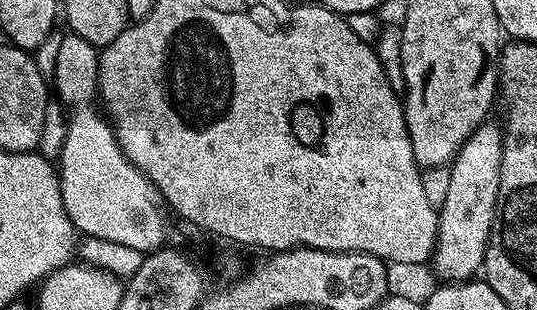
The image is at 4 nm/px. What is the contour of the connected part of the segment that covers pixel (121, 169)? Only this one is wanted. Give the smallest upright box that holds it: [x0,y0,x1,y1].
[51,35,170,253]

